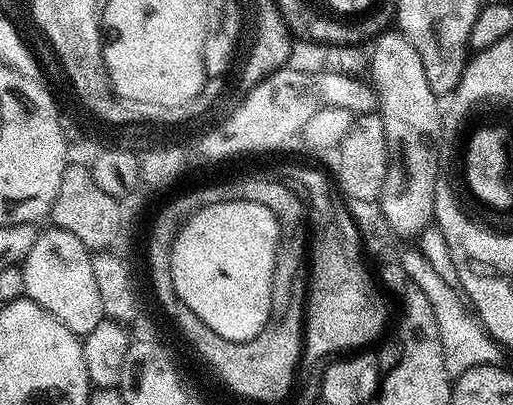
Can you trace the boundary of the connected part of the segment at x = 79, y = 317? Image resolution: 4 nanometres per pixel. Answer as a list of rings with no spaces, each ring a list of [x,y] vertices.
[[[58,228],[50,229],[47,231],[44,229],[40,233],[33,248],[29,248],[29,256],[21,264],[25,276],[25,295],[32,298],[41,308],[45,308],[45,312],[61,320],[61,324],[65,324],[69,332],[82,336],[93,332],[93,328],[97,328],[97,324],[105,320],[101,308],[101,292],[97,292],[97,280],[93,277],[93,264],[91,263],[93,254],[85,244],[81,244],[81,240],[77,240],[77,236],[73,236],[73,232],[65,232]]]

